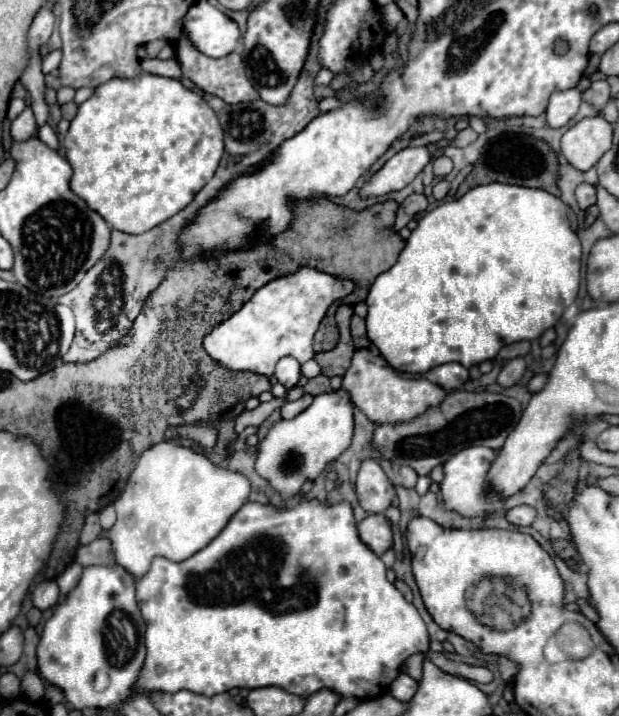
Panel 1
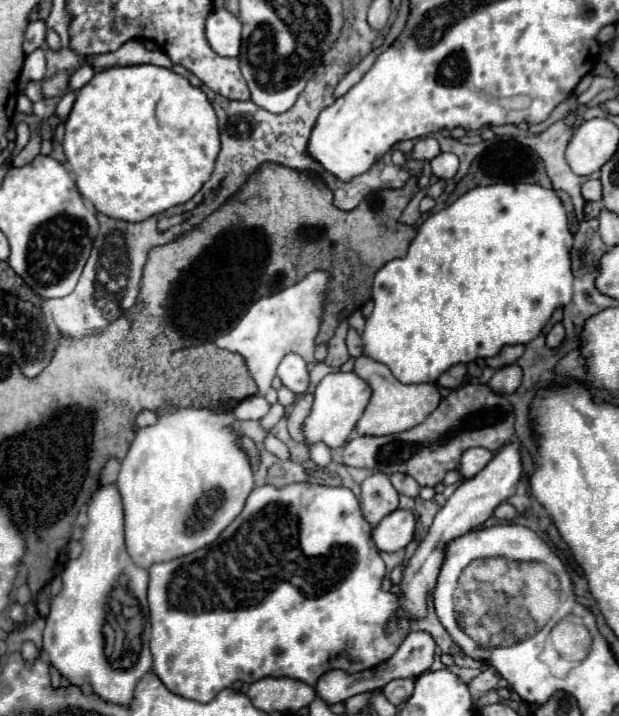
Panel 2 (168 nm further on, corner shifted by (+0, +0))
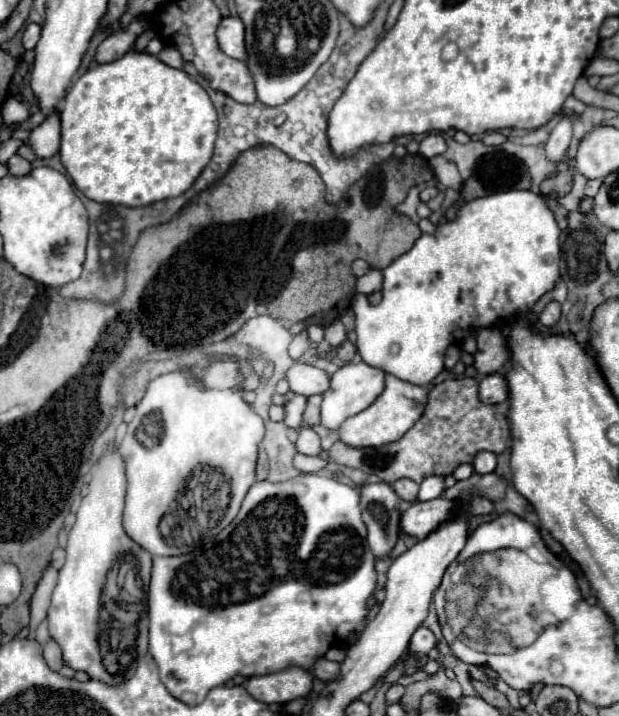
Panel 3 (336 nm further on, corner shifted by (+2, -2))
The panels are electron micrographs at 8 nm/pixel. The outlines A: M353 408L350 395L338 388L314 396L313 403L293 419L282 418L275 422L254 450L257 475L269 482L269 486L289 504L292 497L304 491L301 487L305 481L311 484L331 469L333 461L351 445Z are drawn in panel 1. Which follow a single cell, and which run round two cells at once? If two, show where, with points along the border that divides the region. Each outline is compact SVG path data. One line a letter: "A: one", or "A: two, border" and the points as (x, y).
A: one

